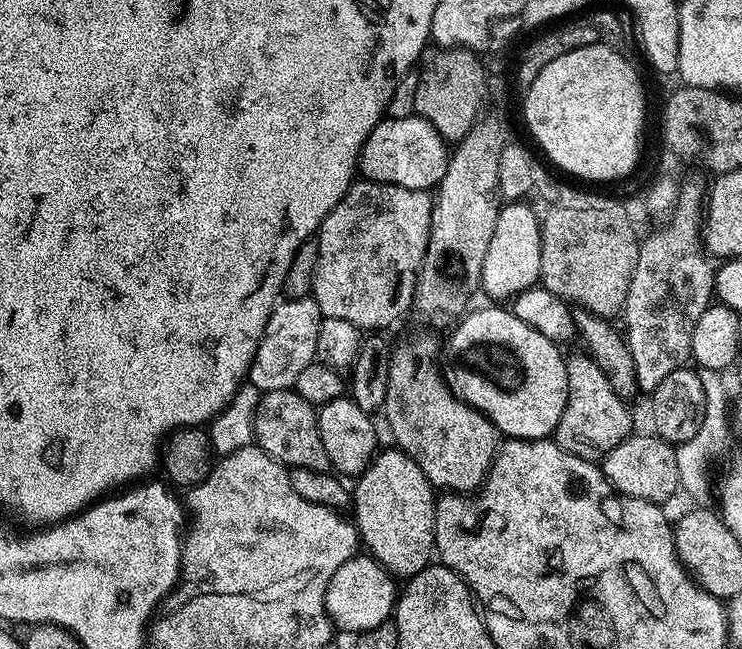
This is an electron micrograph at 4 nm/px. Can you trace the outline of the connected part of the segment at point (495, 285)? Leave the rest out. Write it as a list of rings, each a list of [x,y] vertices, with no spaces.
[[[508,202],[494,222],[494,238],[486,250],[486,262],[482,262],[483,291],[493,296],[493,301],[504,302],[514,298],[522,290],[534,288],[540,284],[540,267],[542,266],[542,238],[540,237],[541,217],[536,216],[528,202]]]

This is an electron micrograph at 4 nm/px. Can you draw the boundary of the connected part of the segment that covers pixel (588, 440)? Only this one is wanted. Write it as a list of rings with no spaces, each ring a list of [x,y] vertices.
[[[579,351],[567,353],[564,361],[568,375],[568,397],[554,439],[566,454],[600,462],[606,454],[610,454],[610,450],[614,450],[614,446],[633,435],[632,416],[624,405],[625,397],[610,384],[610,378],[606,378],[602,366],[598,366],[587,351]]]

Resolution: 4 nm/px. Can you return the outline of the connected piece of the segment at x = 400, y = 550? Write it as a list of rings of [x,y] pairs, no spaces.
[[[389,446],[385,452],[384,449],[377,451],[355,484],[354,523],[367,555],[374,557],[396,578],[416,576],[433,563],[438,496],[426,474],[422,474],[418,462],[411,460],[399,448]]]

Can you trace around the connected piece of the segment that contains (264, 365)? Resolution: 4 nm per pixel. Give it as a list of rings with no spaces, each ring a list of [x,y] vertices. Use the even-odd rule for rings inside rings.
[[[311,295],[297,300],[281,299],[273,307],[266,322],[266,330],[258,342],[258,350],[246,377],[247,383],[256,387],[261,394],[287,388],[295,389],[298,374],[302,374],[302,370],[306,370],[306,366],[316,360],[321,319],[318,302]]]

